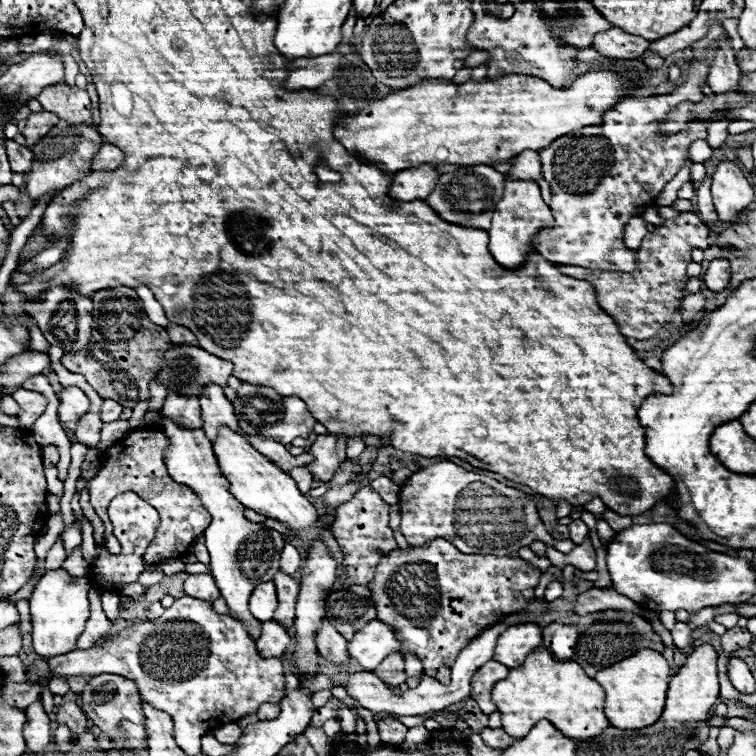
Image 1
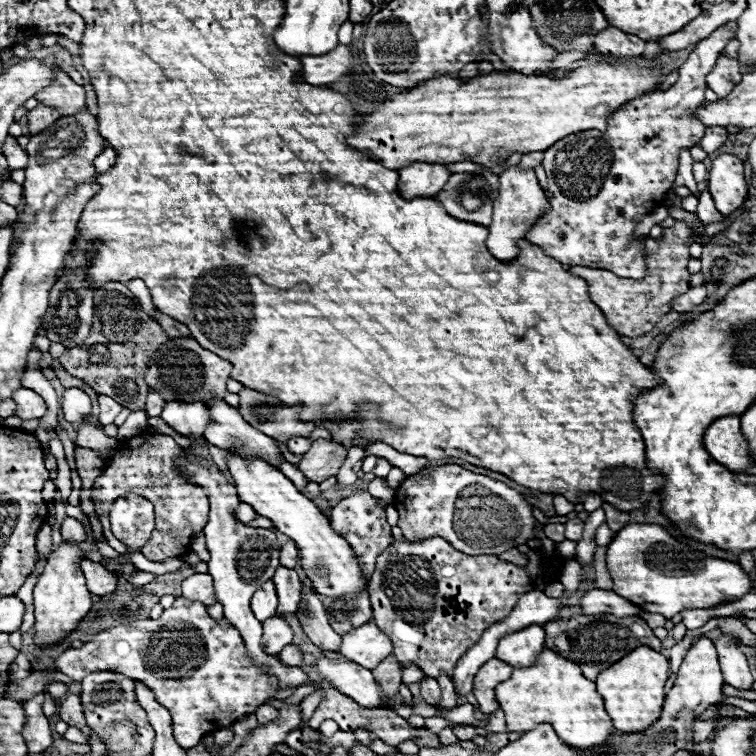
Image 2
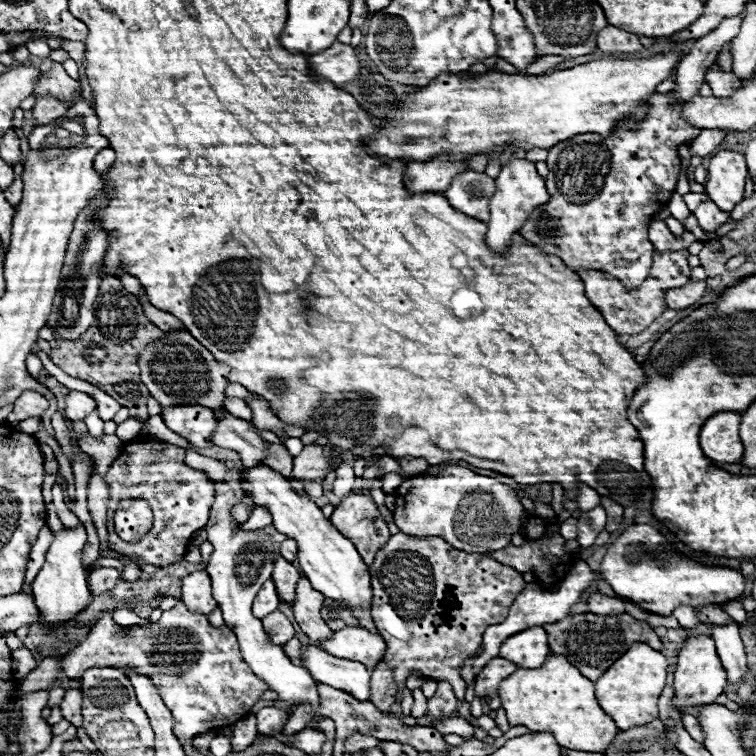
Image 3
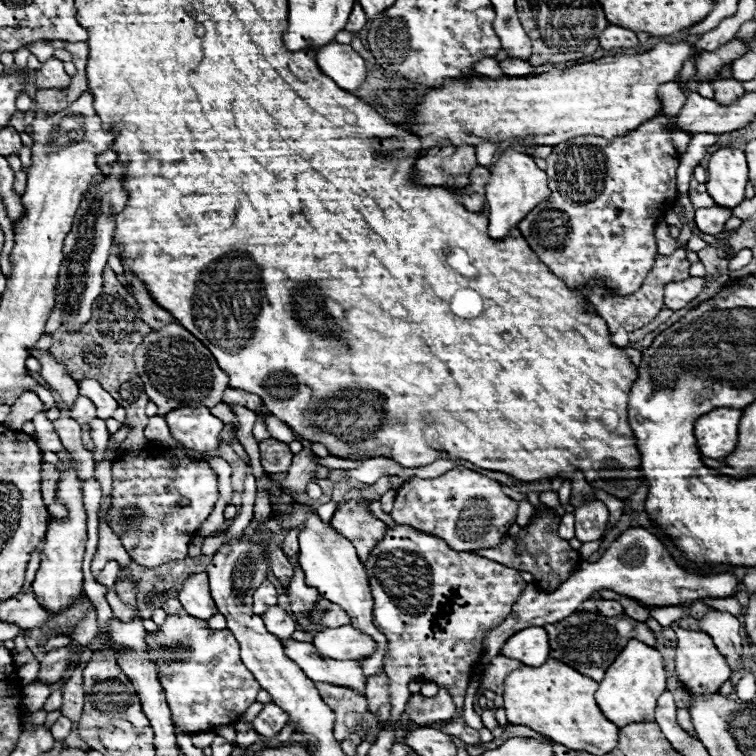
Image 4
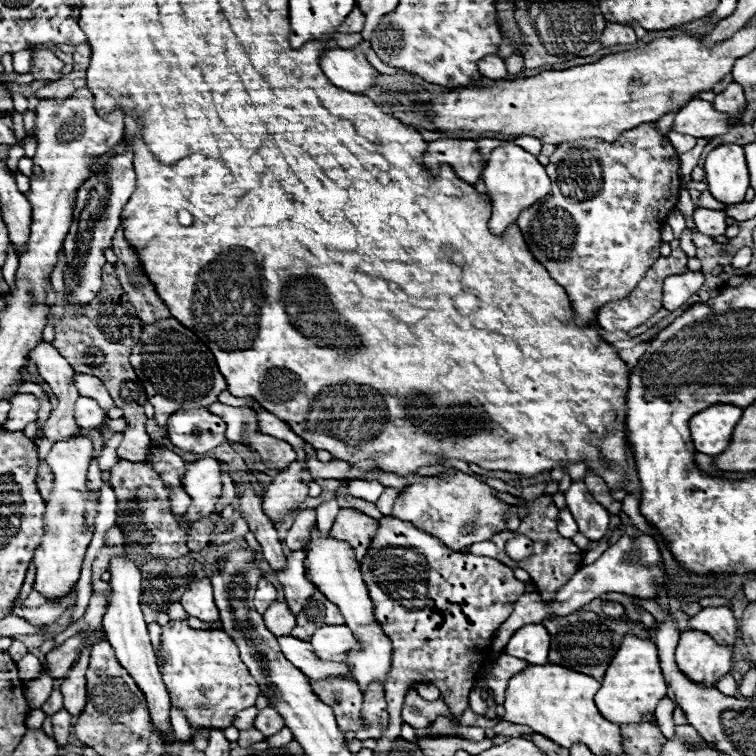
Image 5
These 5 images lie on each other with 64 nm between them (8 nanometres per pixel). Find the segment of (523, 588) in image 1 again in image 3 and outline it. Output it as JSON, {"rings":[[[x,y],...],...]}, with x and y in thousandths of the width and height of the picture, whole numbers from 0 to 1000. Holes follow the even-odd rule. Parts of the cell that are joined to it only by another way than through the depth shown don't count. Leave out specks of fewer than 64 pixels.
{"rings":[[[532,704],[516,709],[513,720],[500,728],[495,746],[489,749],[492,759],[492,820],[513,852],[508,876],[521,886],[526,918],[532,923],[534,899],[542,889],[556,889],[571,899],[590,899],[598,905],[606,926],[614,926],[614,899],[608,897],[608,881],[635,857],[638,839],[646,828],[664,823],[672,815],[672,804],[683,788],[698,772],[688,757],[675,749],[646,738],[646,733],[619,733],[598,725],[579,709],[569,712],[545,712]]]}

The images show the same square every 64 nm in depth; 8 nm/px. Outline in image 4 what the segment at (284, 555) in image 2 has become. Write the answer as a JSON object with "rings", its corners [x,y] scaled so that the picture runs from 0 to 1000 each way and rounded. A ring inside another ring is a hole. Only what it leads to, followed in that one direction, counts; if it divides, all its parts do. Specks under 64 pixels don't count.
{"rings":[[[384,701],[373,717],[373,730],[381,735],[381,738],[389,738],[394,733],[394,720],[392,720],[392,709],[394,709],[394,701]]]}

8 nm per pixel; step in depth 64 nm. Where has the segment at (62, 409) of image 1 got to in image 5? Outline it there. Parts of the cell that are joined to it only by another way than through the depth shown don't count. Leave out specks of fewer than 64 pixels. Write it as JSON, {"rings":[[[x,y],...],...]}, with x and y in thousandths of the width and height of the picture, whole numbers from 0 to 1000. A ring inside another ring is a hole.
{"rings":[[[106,524],[106,526],[101,529],[98,553],[101,553],[103,563],[111,566],[111,569],[130,566],[130,563],[138,561],[138,556],[140,556],[140,550],[138,550],[138,545],[132,542],[132,537],[130,537],[122,526],[114,526],[114,524]]]}

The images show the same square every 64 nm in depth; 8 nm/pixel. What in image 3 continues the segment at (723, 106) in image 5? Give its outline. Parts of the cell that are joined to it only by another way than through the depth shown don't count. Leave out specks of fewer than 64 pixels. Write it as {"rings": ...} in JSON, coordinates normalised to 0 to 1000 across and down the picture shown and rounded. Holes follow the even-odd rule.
{"rings":[[[944,85],[934,98],[937,114],[944,119],[947,130],[966,130],[981,111],[979,103],[974,103],[971,95],[958,95],[950,85]]]}

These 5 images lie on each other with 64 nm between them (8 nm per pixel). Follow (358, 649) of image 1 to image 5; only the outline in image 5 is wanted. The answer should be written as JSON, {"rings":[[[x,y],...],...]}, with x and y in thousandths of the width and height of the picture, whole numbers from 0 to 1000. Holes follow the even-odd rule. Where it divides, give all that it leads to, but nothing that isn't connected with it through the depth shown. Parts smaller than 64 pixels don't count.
{"rings":[[[426,828],[415,836],[410,852],[421,870],[439,876],[455,876],[458,865],[474,854],[460,828]]]}

